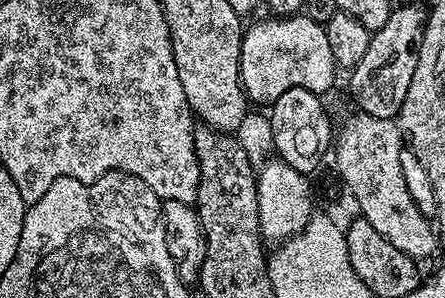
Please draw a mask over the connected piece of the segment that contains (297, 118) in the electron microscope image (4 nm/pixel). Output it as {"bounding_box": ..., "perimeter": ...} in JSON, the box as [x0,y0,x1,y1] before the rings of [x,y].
{"bounding_box":[268,88,334,175],"perimeter":[[[304,88],[284,91],[271,105],[268,118],[271,123],[272,144],[275,154],[294,170],[312,175],[332,145],[334,129],[323,105],[323,98]]]}

